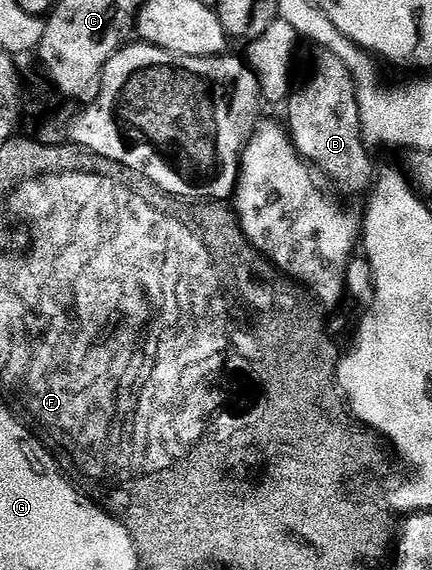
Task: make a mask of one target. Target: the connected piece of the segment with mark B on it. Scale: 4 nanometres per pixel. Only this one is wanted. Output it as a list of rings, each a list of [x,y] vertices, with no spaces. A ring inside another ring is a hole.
[[[315,49],[313,53],[314,71],[310,79],[299,90],[297,87],[285,103],[285,125],[298,154],[315,171],[323,170],[346,194],[365,195],[375,181],[376,169],[370,163],[368,147],[362,141],[354,81],[348,68],[340,64],[332,52]]]

